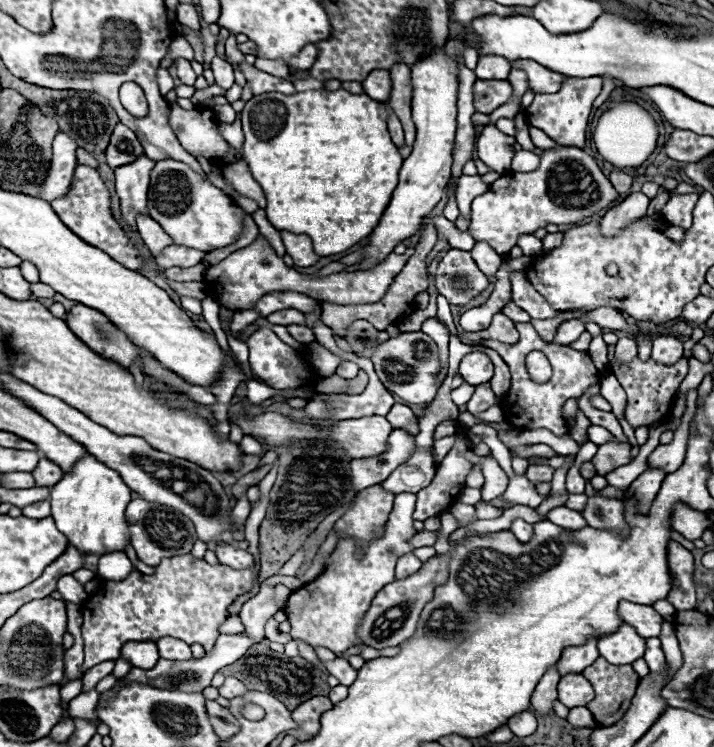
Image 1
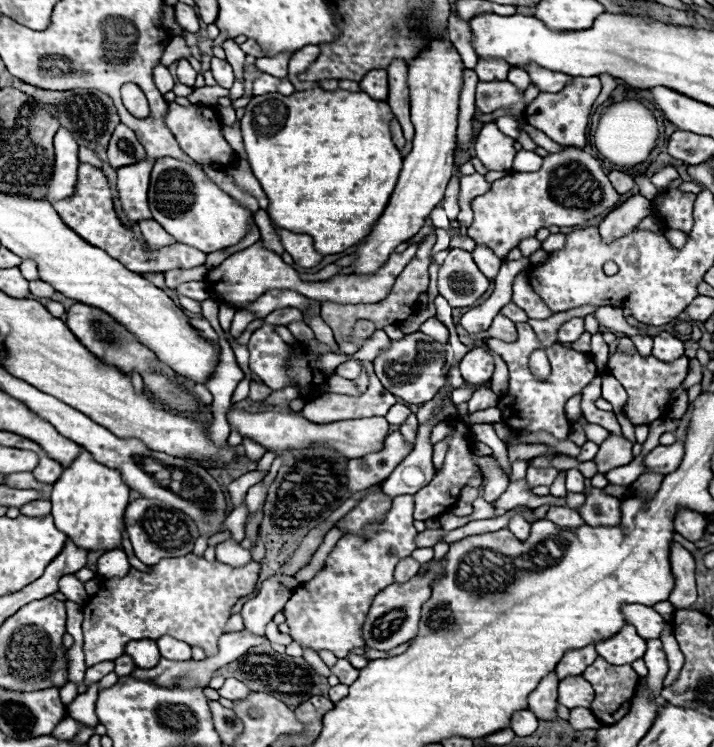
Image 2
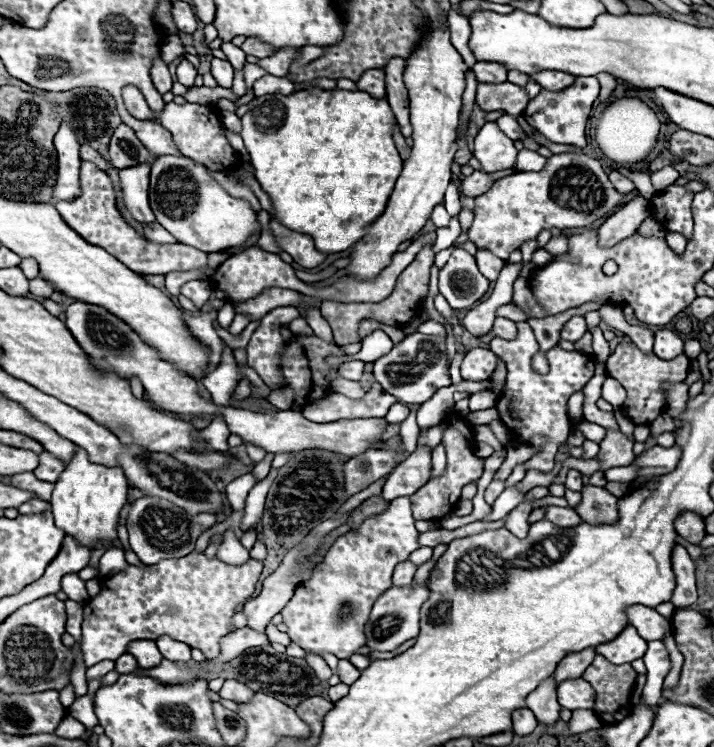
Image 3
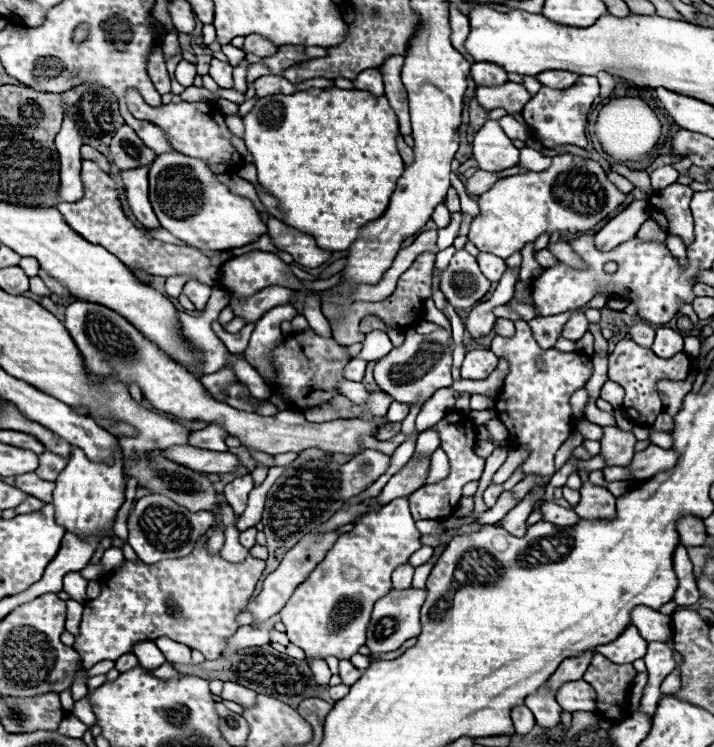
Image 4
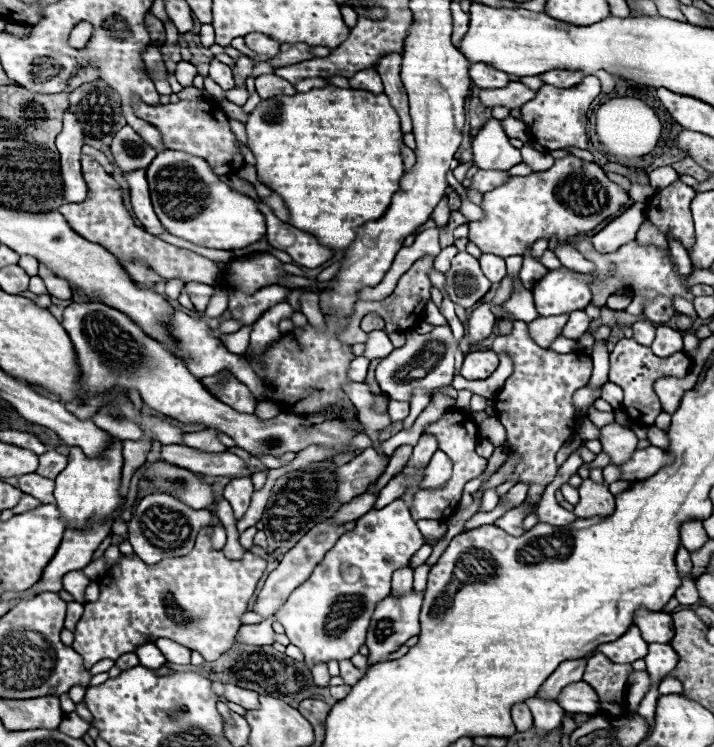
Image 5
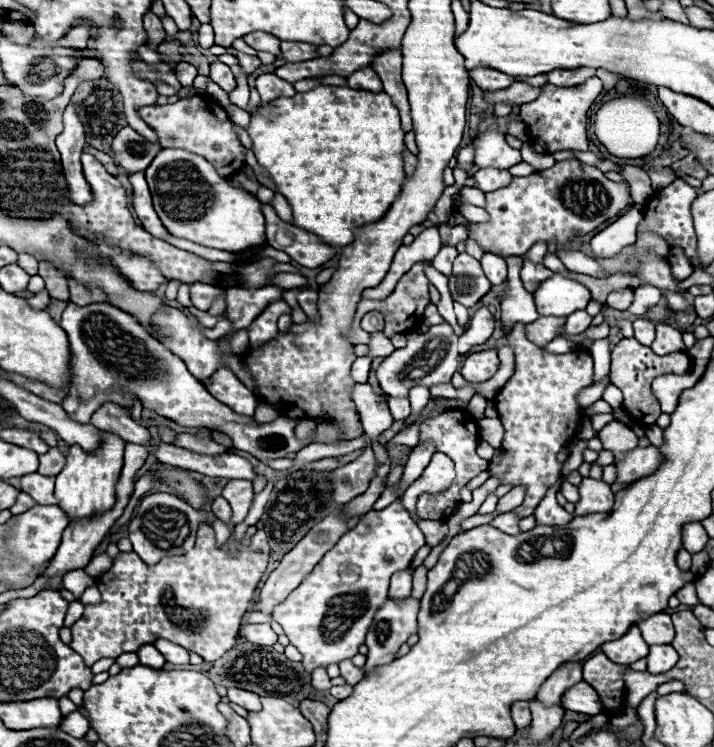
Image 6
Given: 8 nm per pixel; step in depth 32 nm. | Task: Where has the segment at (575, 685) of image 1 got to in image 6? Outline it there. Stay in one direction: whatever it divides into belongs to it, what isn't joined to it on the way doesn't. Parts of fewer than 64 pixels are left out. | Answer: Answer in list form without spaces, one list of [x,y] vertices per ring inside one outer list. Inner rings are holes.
[[[578,682],[576,686],[568,688],[562,694],[562,706],[564,710],[588,714],[588,716],[596,716],[604,712],[596,690],[592,690],[592,686],[588,686],[586,682]]]

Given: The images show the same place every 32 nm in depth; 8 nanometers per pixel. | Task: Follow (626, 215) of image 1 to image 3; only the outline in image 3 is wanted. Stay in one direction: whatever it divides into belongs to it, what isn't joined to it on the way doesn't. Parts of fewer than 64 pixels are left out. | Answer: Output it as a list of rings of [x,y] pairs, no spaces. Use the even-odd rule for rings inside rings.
[[[634,196],[618,212],[608,216],[606,222],[598,228],[600,246],[614,246],[622,238],[632,236],[648,216],[650,216],[650,200]]]

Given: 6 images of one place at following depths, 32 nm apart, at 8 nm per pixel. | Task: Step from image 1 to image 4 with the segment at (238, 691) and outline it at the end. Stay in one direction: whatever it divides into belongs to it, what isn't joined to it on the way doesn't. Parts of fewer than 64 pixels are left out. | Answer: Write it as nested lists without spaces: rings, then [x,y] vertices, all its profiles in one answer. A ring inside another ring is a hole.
[[[224,682],[224,688],[222,688],[222,694],[220,694],[224,700],[232,700],[240,706],[252,706],[256,702],[256,692],[236,684],[236,682]]]

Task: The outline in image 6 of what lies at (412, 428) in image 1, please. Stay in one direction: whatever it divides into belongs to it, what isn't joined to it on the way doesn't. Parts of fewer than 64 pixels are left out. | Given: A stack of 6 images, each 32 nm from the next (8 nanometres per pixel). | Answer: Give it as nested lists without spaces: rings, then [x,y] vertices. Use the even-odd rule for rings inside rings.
[[[388,398],[388,408],[394,420],[404,420],[410,414],[410,402],[406,398]]]

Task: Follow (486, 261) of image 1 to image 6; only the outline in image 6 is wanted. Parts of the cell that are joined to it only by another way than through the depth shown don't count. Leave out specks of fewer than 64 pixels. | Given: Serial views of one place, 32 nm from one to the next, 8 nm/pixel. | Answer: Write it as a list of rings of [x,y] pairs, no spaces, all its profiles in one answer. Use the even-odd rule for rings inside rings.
[[[486,252],[480,258],[480,264],[482,264],[482,270],[484,270],[484,274],[488,276],[488,280],[492,284],[502,284],[506,280],[506,262],[504,262],[504,258]]]

